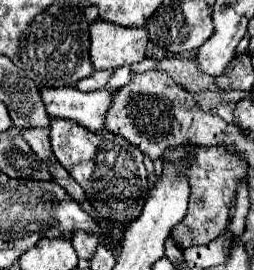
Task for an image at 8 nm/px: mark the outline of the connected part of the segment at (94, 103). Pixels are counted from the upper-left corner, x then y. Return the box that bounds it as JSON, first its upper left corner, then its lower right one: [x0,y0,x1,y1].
[41,68,131,132]

